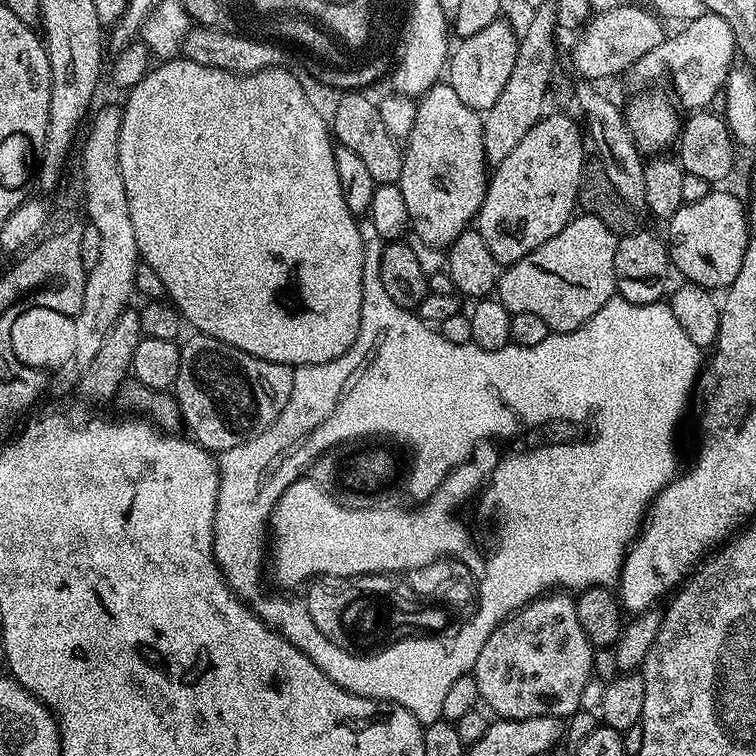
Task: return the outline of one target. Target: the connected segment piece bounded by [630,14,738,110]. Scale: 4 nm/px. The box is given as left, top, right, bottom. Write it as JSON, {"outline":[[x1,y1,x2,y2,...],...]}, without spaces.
{"outline":[[705,14,696,20,689,20,683,25,681,32,665,35,664,41,658,46,654,46,654,50,650,50,650,54,646,54,642,58,638,58,638,62,631,68,631,75,636,75,640,80,660,80,663,76,668,76,668,80,672,83,672,88,676,91,676,96,680,99,679,107,687,110,704,110,709,107,708,104,712,99,721,95,724,83,728,81,728,71,734,67,734,61,737,59,738,51,736,48,734,33,730,30,730,25,724,17,715,16,713,14]]}

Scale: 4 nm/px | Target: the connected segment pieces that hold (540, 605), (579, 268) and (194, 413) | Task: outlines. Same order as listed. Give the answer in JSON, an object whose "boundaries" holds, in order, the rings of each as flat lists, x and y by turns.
{"boundaries":[[[560,590,542,595,531,600,525,608,507,616,493,630,490,638,486,638,486,646,482,646,482,654,478,654,474,669,481,701,485,705,488,703,501,720,543,716,567,718,572,713,581,711,580,699,592,676,592,652,594,653,594,645,588,640,586,630,582,630,575,599]],[[587,214,577,215,569,220,568,225,554,238,542,242,538,250,530,250,526,258,518,258,518,262,507,265,500,273,498,281,498,299,508,307,511,313,528,311,538,314,548,327,549,333,573,332,578,330,608,300,617,295,616,275,614,274,614,250,617,236,614,235,598,218]],[[192,334,188,341,180,344,178,378,174,385,180,419,183,427,189,428,191,439,213,454,230,450,269,428,278,414,282,414,286,402,290,402,290,390,294,390,293,365,254,358,246,354,246,350,238,350,218,338,203,334]]]}

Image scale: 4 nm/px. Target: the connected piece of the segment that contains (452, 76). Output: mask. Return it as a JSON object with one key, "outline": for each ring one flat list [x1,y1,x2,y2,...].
{"outline":[[501,18,490,22,478,30,478,34,465,36,460,45,453,47,446,65,446,82,458,94,458,98,478,113,485,113,494,106,498,96,505,89,510,74,513,73,514,60,518,55,519,39,514,30]]}

